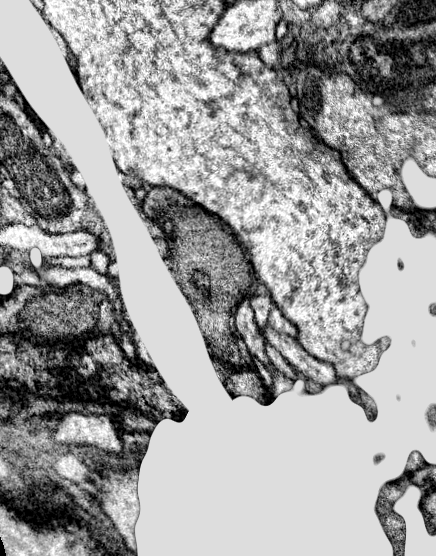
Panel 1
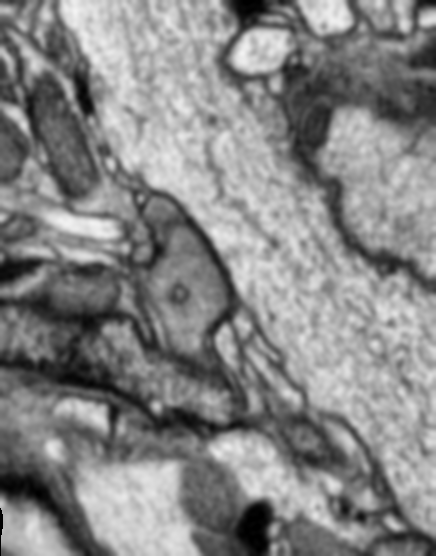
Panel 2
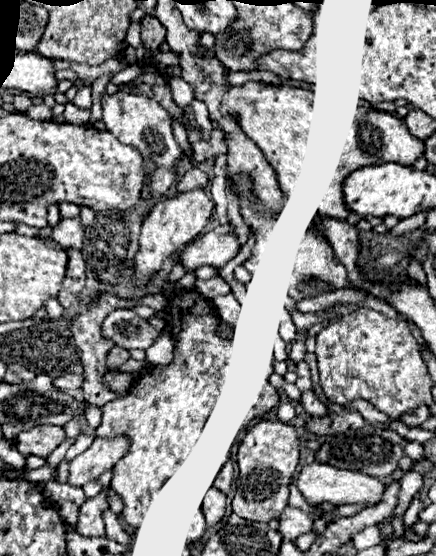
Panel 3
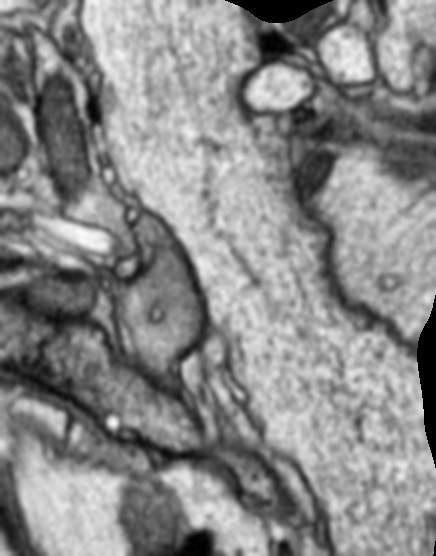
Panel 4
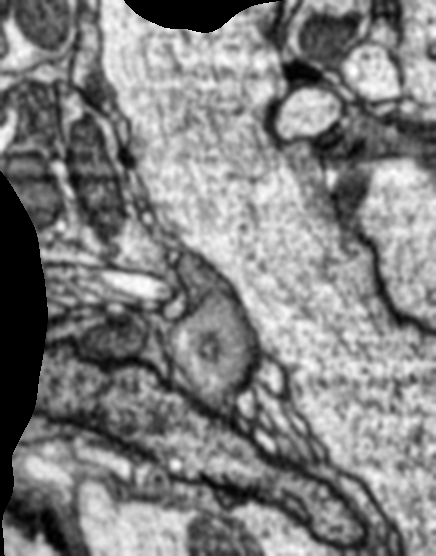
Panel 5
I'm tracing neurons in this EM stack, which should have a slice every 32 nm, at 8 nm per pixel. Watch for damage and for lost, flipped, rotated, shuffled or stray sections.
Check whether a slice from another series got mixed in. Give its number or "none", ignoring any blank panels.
3

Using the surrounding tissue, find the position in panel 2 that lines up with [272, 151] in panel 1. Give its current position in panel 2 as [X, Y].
[256, 183]

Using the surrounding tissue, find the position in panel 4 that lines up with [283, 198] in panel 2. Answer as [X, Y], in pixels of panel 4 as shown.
[272, 238]

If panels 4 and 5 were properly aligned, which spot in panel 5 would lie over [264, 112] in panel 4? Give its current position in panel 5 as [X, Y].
[295, 141]

